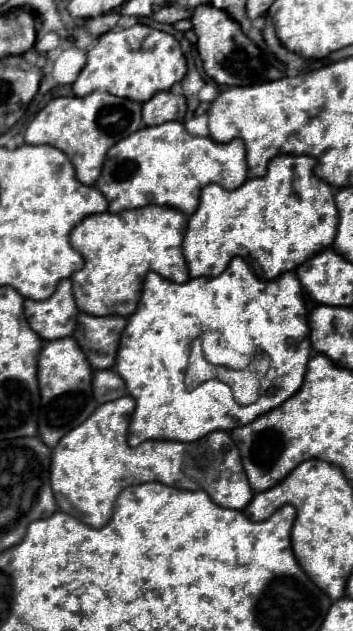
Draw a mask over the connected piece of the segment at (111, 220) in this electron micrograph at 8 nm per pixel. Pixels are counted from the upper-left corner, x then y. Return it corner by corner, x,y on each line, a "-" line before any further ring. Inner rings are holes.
146,205
120,213
106,211
88,215
70,233
70,245
84,257
84,267
70,277
78,309
88,315
130,317
136,311
142,283
148,271
154,271
176,283
186,283
190,279
182,253
186,225
186,213
162,205

